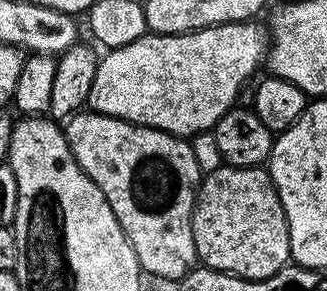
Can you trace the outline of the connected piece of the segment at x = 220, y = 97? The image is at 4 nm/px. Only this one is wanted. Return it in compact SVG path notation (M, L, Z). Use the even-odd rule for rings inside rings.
M242 21L240 23L220 23L217 27L204 27L198 31L188 31L182 35L154 35L147 33L139 37L139 41L131 41L131 45L123 45L106 50L100 56L95 79L91 84L88 106L100 115L110 115L116 119L122 119L128 123L137 123L141 127L154 127L160 131L166 131L172 135L192 137L202 133L212 132L213 126L226 115L238 102L237 94L245 87L245 82L257 71L257 66L264 64L267 59L267 31L264 26L256 27L256 22Z

